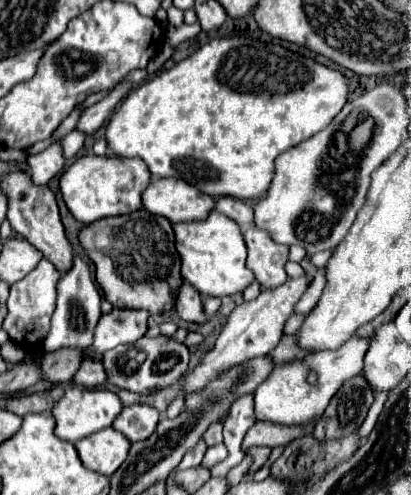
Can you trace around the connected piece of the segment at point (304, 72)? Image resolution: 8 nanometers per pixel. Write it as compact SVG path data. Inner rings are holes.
M224 37L224 39L212 39L210 43L202 45L194 55L190 55L188 59L176 63L172 69L164 69L160 71L154 79L148 79L146 83L142 83L140 87L132 89L128 93L128 97L122 101L120 109L110 117L108 125L106 125L106 143L110 153L118 155L118 157L138 157L142 159L148 167L150 173L154 177L182 177L184 181L188 181L190 185L198 187L202 193L212 195L212 197L236 197L236 199L260 199L262 195L266 195L270 181L274 179L274 159L284 153L290 147L296 147L298 143L310 139L312 135L316 135L318 131L322 131L336 115L338 111L344 107L346 103L346 95L348 95L348 85L346 85L346 77L340 71L328 69L308 57L302 57L298 53L292 53L280 45L274 43L262 43L262 41L254 41L254 39L244 39L244 37Z

